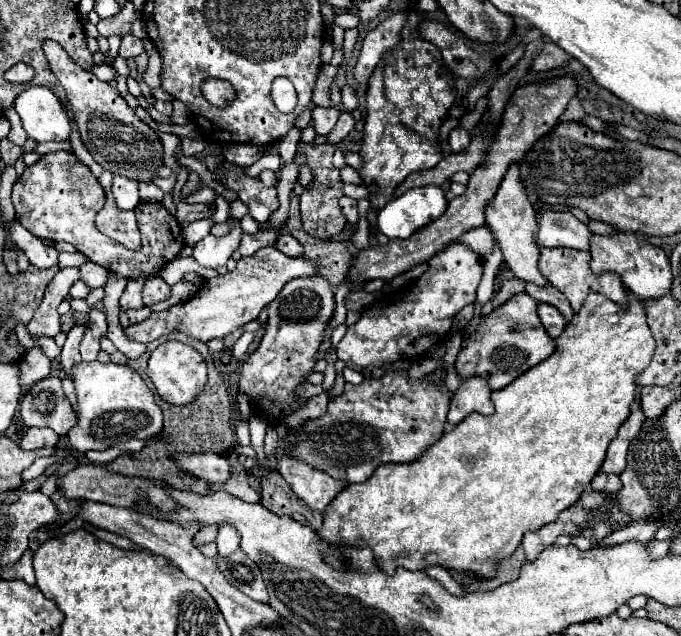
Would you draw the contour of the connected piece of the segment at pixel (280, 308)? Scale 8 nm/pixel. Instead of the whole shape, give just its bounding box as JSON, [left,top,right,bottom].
[240,275,334,421]

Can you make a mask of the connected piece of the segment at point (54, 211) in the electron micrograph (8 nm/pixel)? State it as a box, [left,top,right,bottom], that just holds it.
[12,151,184,279]

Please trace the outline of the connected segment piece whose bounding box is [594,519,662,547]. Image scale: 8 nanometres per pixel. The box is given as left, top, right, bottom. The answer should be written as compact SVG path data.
M648 519L640 523L632 523L630 527L612 531L612 535L606 535L604 539L596 541L596 547L612 547L612 545L622 545L626 541L636 541L636 543L646 543L654 537L656 529L662 527L662 523L648 523Z

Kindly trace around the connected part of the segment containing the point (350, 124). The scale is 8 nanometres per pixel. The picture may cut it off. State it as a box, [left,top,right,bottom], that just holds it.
[328,111,354,143]

